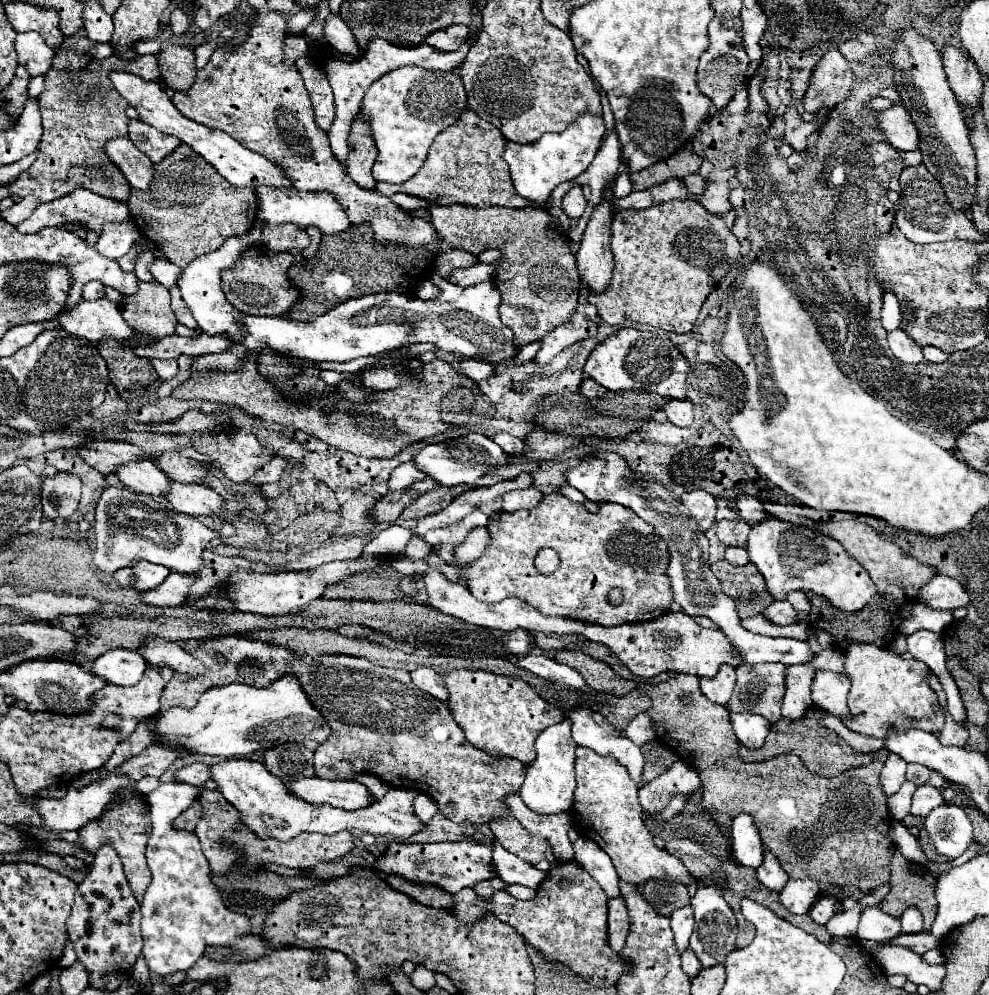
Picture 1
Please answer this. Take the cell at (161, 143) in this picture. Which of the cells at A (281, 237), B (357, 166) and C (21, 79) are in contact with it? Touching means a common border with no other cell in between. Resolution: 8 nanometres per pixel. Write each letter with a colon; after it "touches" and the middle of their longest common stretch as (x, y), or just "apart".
A: apart
B: apart
C: apart

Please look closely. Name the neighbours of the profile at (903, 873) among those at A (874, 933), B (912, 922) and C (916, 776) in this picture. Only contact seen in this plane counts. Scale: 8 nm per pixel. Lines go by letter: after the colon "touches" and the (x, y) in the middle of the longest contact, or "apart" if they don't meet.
A: touches (887, 913)
B: touches (919, 910)
C: apart

